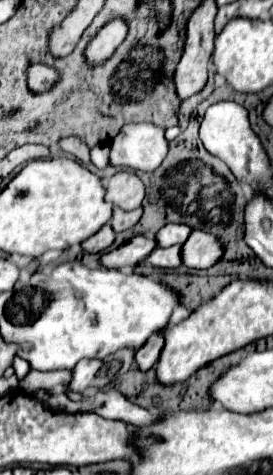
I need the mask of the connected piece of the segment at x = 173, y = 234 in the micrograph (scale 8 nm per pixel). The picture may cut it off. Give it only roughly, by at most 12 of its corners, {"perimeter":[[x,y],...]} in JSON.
{"perimeter":[[168,223],[156,233],[160,247],[186,241],[192,227]]}

